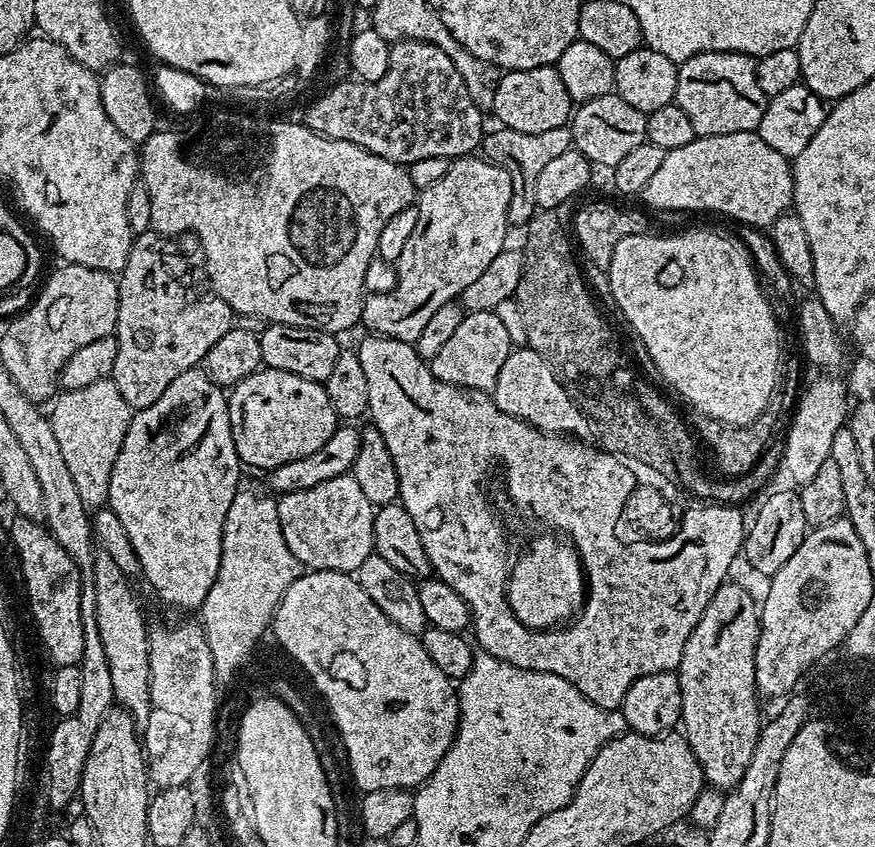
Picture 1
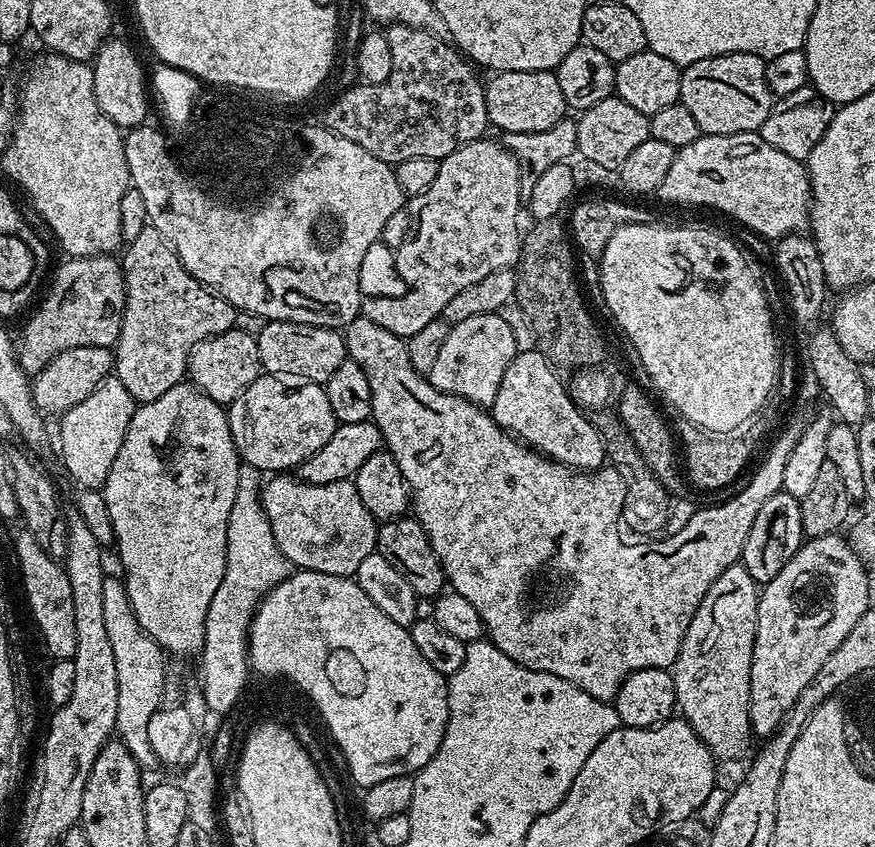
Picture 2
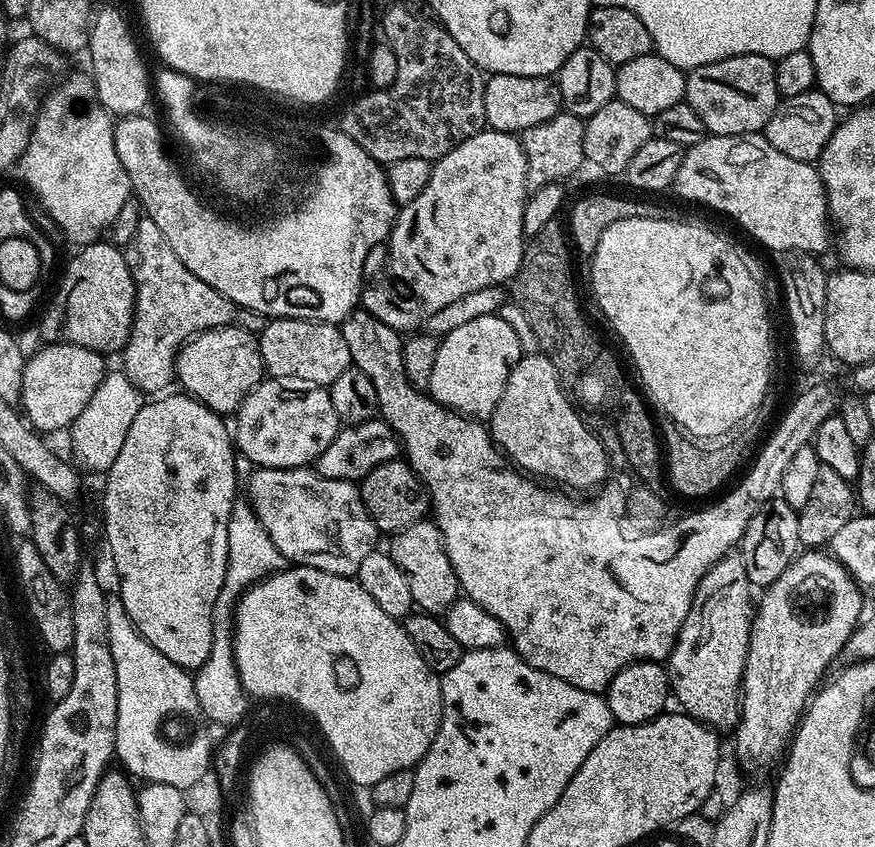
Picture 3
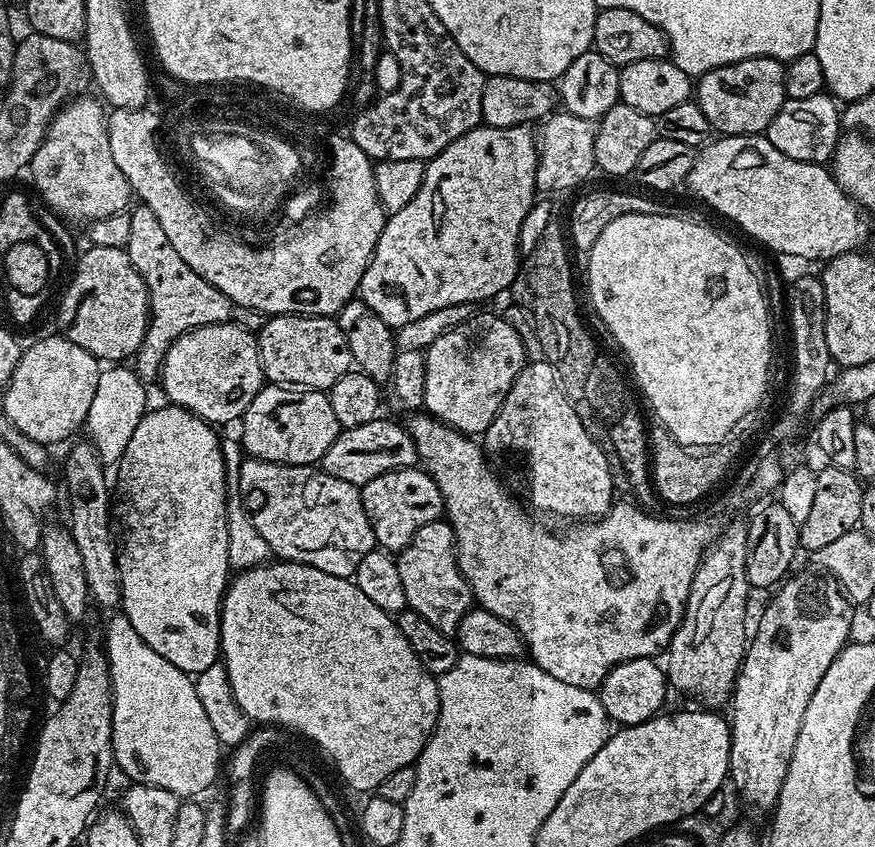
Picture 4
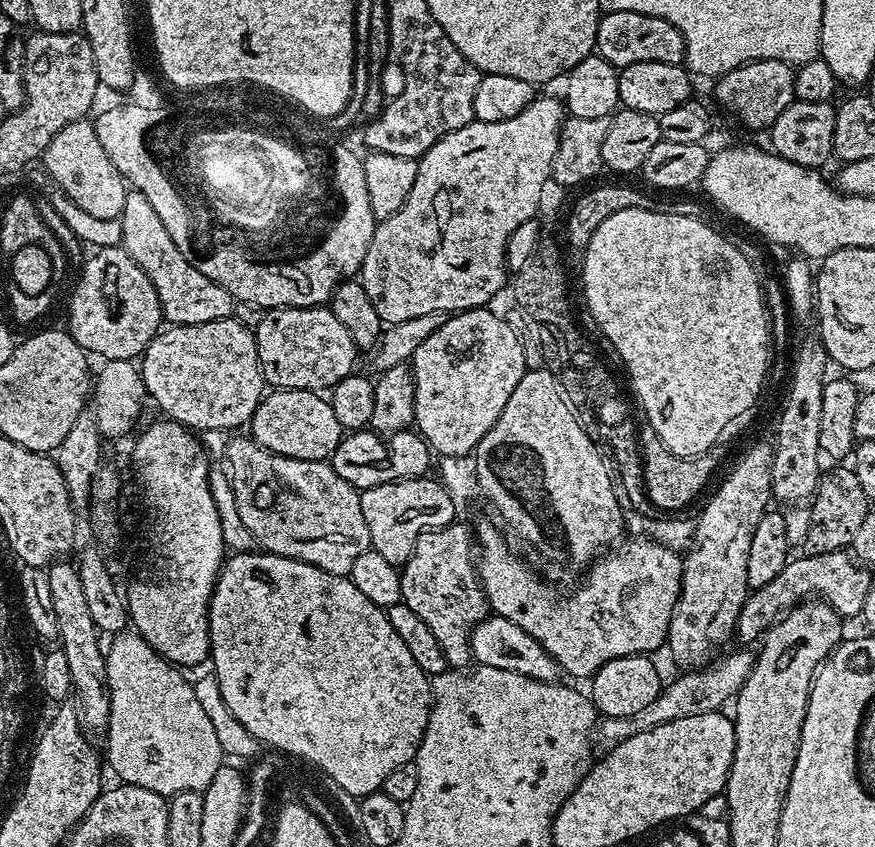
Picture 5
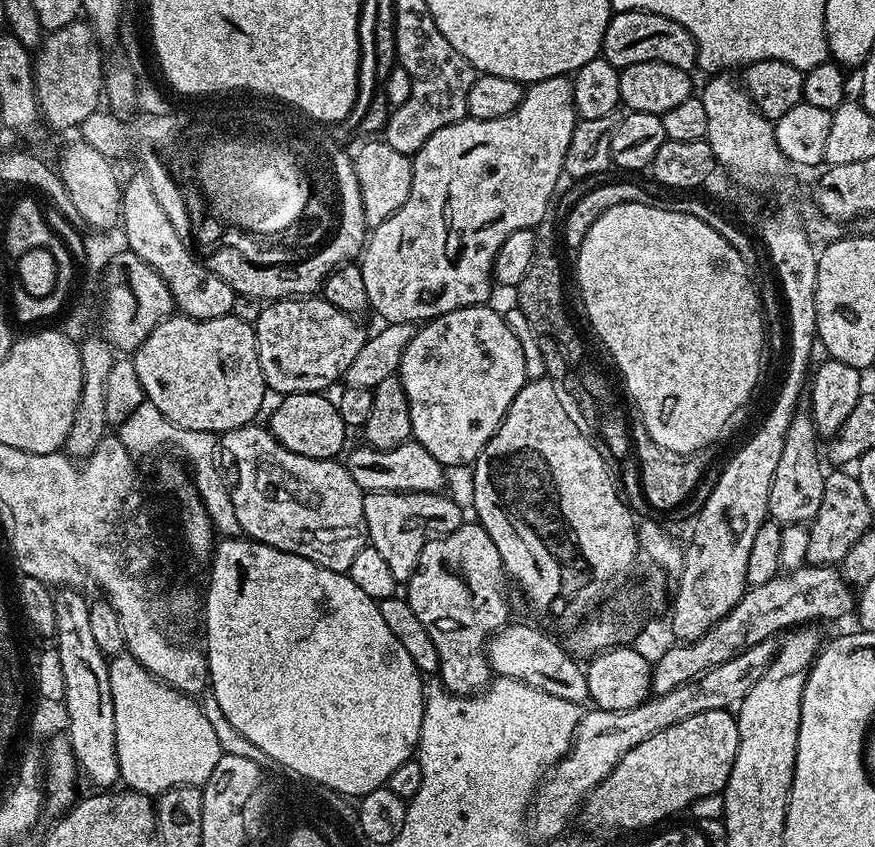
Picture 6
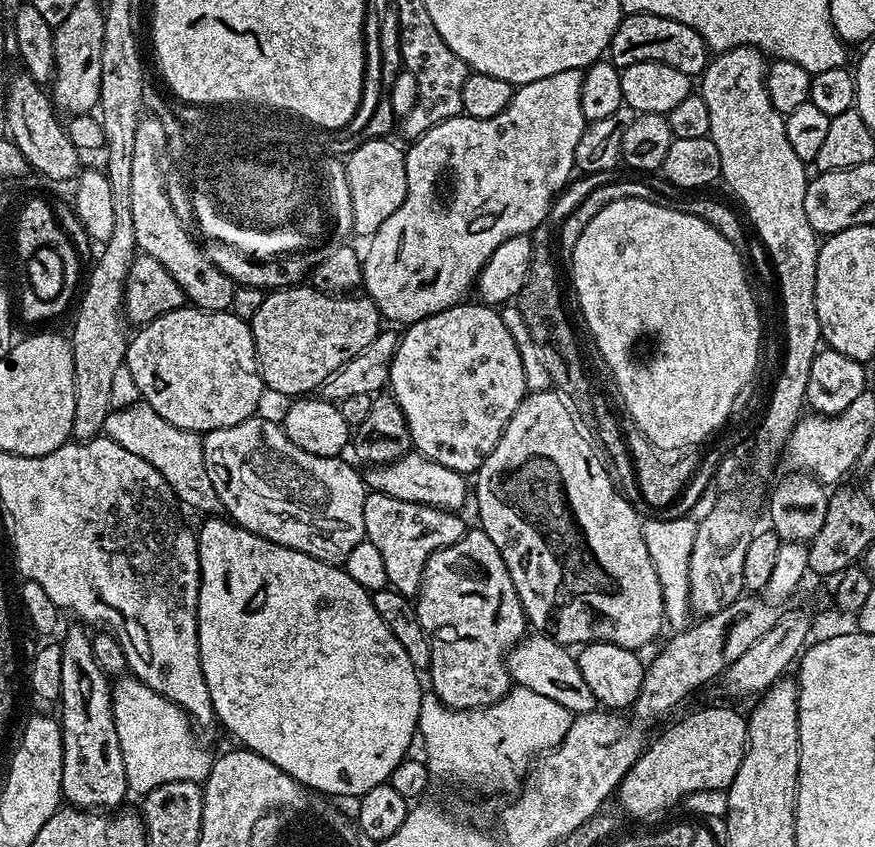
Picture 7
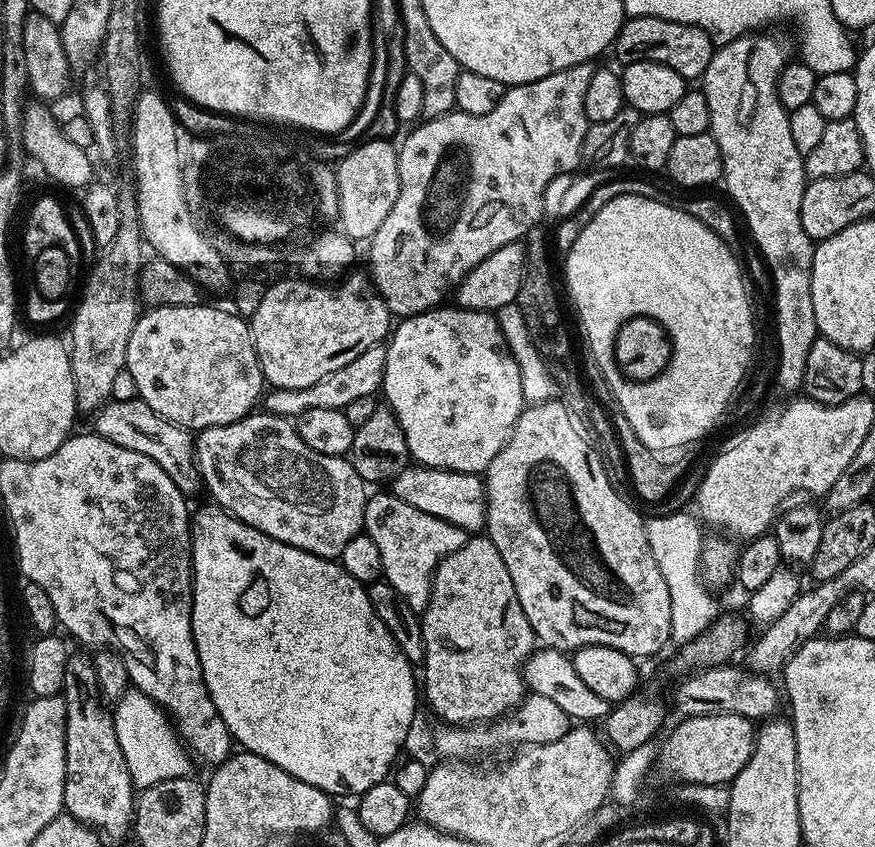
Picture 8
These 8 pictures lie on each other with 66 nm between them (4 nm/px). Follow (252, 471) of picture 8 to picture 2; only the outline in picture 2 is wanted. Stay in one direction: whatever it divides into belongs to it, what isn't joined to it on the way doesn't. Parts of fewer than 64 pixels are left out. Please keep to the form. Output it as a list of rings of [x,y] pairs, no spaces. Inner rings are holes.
[[[276,474],[263,485],[260,501],[266,510],[274,542],[297,569],[355,577],[358,566],[376,551],[377,521],[362,506],[352,480],[303,484],[292,474]]]

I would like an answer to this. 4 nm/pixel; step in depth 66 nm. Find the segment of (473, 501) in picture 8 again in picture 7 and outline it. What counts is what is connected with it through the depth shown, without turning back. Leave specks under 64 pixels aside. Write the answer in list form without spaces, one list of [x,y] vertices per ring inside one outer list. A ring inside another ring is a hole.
[[[413,450],[407,456],[389,464],[373,464],[363,473],[365,485],[371,491],[381,492],[390,498],[402,498],[402,502],[418,502],[435,508],[460,510],[470,500],[470,484],[461,473],[450,470]]]

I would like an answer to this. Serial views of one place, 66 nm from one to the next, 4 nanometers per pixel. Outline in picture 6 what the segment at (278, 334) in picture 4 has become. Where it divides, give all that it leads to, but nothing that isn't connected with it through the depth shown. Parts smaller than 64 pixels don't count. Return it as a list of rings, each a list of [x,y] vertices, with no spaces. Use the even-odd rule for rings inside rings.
[[[319,295],[265,303],[254,325],[265,385],[279,394],[328,390],[324,388],[343,377],[364,345],[366,331],[356,320],[353,313],[338,310]]]

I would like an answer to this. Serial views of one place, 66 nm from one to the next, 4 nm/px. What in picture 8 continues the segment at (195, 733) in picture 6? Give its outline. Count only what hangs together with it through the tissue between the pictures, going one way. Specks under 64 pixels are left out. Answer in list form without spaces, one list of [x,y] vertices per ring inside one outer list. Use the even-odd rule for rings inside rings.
[[[125,692],[115,701],[112,721],[118,734],[118,746],[122,746],[122,758],[126,758],[126,770],[130,770],[130,778],[137,789],[143,790],[170,778],[193,775],[193,757],[181,740],[180,733],[168,713],[145,692]]]

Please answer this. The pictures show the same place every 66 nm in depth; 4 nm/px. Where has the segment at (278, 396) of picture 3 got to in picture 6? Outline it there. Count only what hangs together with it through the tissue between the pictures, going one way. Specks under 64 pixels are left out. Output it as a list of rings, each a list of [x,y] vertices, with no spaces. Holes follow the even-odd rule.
[[[289,392],[281,399],[284,401],[273,410],[272,417],[266,421],[266,424],[274,434],[274,438],[278,442],[282,442],[282,446],[286,446],[286,450],[290,450],[294,454],[302,454],[306,458],[318,458],[319,460],[339,457],[339,452],[345,451],[346,426],[342,422],[340,411],[336,409],[335,403],[331,399],[328,401],[326,397],[327,395],[318,392]]]

